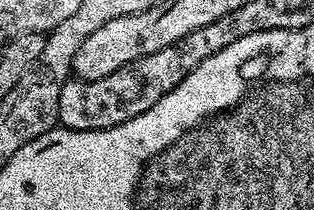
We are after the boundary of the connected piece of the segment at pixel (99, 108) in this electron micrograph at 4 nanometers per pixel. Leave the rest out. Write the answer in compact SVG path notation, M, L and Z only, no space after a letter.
M235 17L235 21L217 21L219 25L209 23L185 39L161 51L153 51L153 55L125 63L125 67L113 71L113 75L96 81L67 80L61 87L59 125L65 129L108 129L149 111L149 107L173 91L189 71L205 63L209 55L217 55L217 51L229 47L229 43L237 43L237 39L241 39L239 33L247 35L247 29L251 29L251 21L243 21L243 17Z

